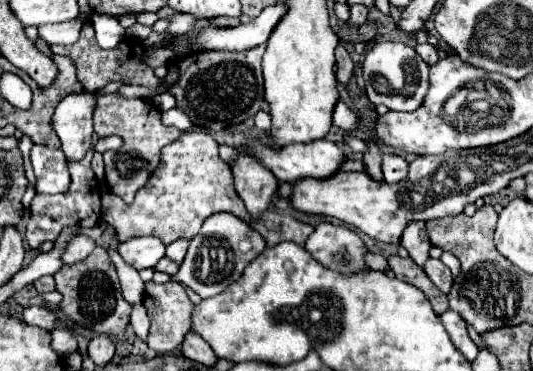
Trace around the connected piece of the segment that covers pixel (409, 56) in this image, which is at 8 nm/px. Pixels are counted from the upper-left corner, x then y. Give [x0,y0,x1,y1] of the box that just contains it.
[363,42,429,112]

